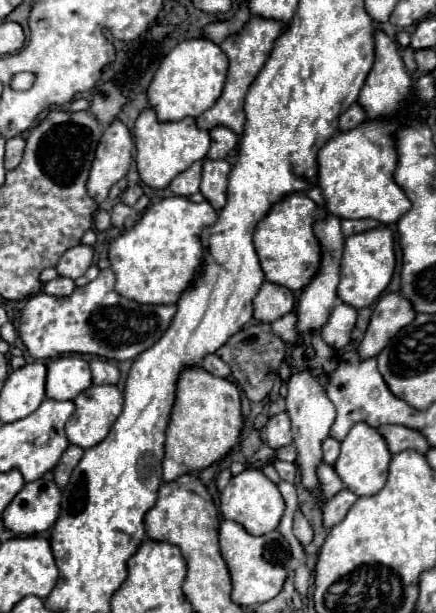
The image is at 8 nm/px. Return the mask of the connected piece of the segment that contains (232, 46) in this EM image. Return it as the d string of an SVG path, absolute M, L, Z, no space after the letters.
M251 16L251 20L245 24L245 28L239 34L231 34L229 38L225 38L219 46L221 50L227 54L229 58L229 70L227 70L227 80L223 86L223 94L219 96L219 100L215 102L213 108L209 108L207 112L203 112L197 118L197 126L201 130L211 130L215 126L227 126L229 130L233 130L235 134L243 134L243 124L245 124L245 112L243 112L243 102L245 102L245 94L249 90L249 86L253 84L253 80L257 78L257 74L261 72L261 68L265 66L271 48L275 44L275 40L281 34L281 24L275 20L265 20L265 18L257 18Z

